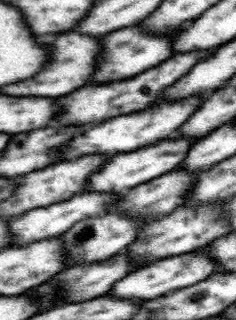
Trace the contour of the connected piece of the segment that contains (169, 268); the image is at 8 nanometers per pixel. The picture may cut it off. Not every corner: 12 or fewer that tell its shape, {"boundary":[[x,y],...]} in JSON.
{"boundary":[[197,249],[118,280],[106,296],[152,300],[217,272]]}

